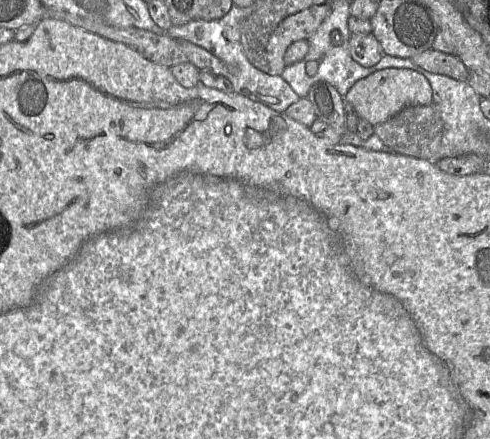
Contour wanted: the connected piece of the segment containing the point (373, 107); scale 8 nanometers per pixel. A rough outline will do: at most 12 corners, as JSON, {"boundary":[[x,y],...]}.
{"boundary":[[389,67],[356,81],[344,96],[375,126],[405,107],[431,104],[431,85]]}

